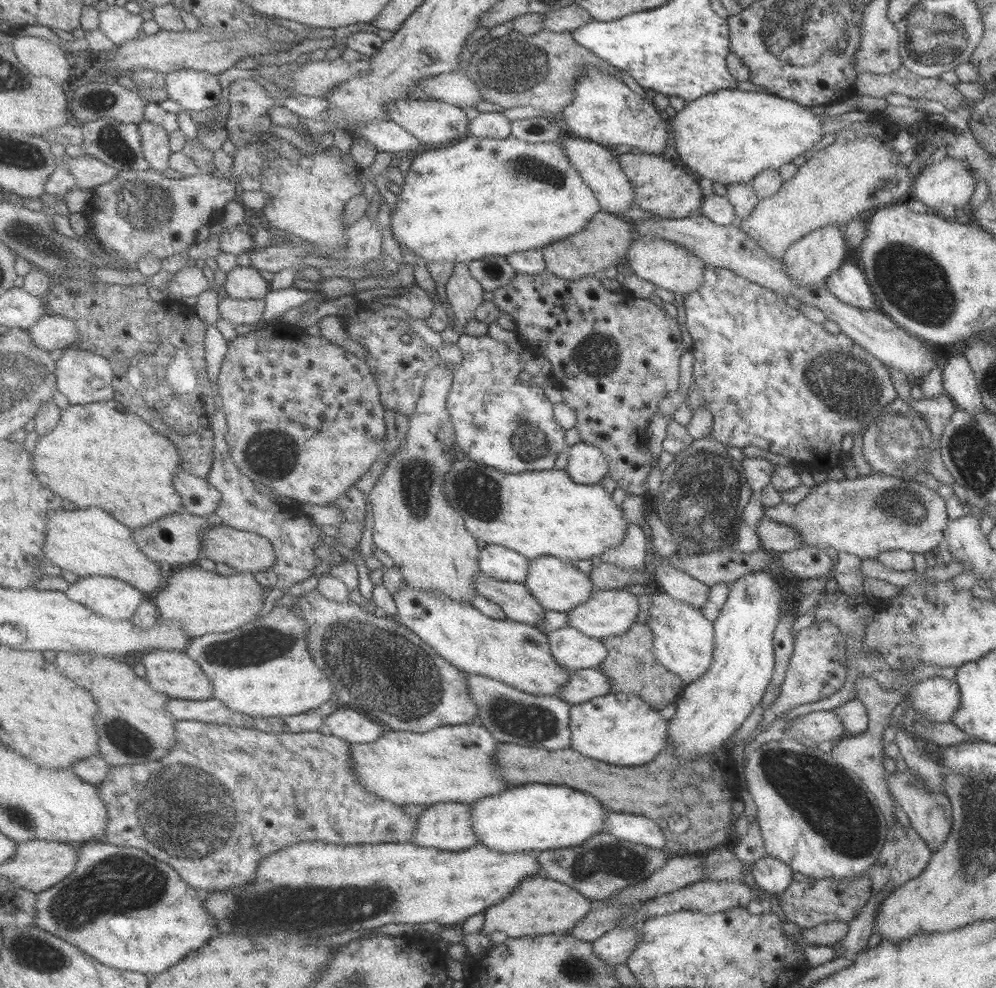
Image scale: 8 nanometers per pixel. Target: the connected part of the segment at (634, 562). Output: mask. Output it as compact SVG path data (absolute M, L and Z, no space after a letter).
M627 523L626 537L623 538L622 545L602 553L600 563L619 569L637 569L647 564L650 552L646 532L639 525Z

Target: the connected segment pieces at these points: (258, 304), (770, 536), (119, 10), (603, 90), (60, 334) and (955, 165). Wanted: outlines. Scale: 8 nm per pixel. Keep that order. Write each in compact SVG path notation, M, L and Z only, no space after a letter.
M231 296L219 298L218 312L224 321L233 325L256 324L262 320L266 309L266 299L245 299L241 300Z
M761 518L755 530L763 551L788 552L803 546L800 532L792 524L781 524Z
M113 5L99 14L99 27L103 29L117 47L125 45L127 40L138 38L143 30L143 16L133 14L123 6Z
M587 66L587 74L573 86L575 98L561 114L566 130L610 149L618 144L638 148L643 153L663 154L669 131L667 118L655 107L634 94L625 83L605 72Z
M43 315L30 329L31 339L43 350L62 353L79 338L79 327L59 315Z
M945 156L939 162L934 163L930 161L930 164L925 166L923 171L919 172L917 178L912 183L911 198L920 201L925 206L926 212L943 204L952 204L959 209L969 203L975 184L970 170L967 170L966 166L963 166L958 158L946 158Z

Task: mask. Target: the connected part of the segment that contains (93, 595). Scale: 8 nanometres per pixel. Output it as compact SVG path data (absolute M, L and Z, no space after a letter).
M109 576L80 577L66 594L111 620L132 619L147 598L130 583Z

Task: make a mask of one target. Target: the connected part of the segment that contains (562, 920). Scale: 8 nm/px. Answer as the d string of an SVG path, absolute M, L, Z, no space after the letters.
M533 875L524 878L504 901L482 912L485 915L482 934L505 932L510 938L563 934L573 929L590 911L590 899L574 887L541 875Z

